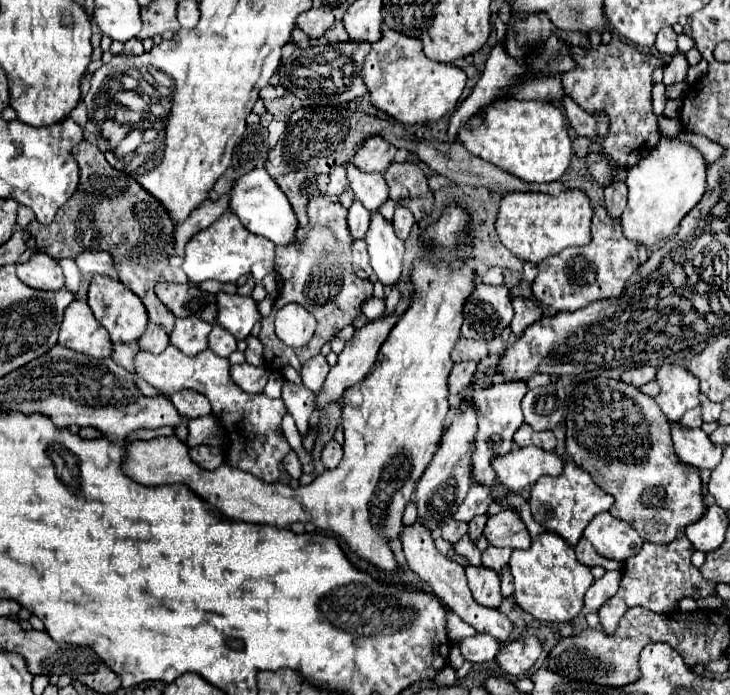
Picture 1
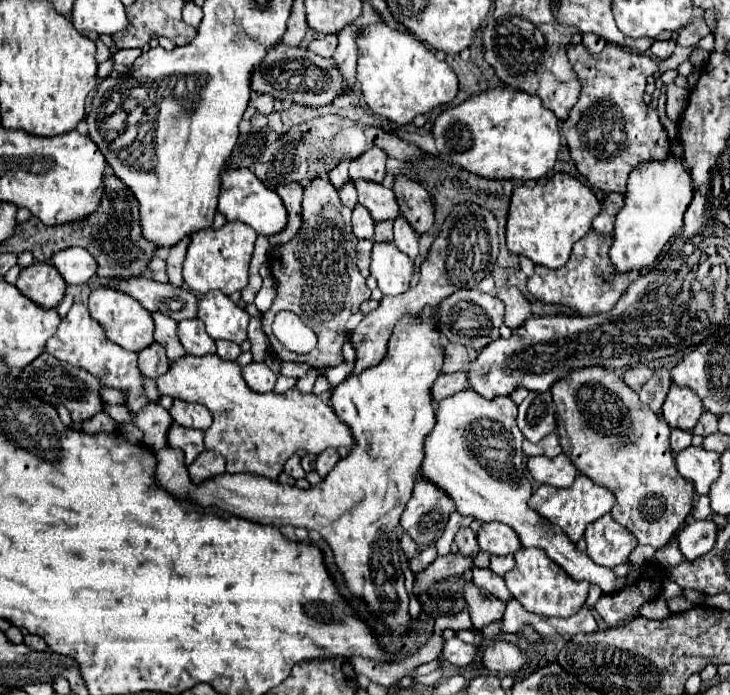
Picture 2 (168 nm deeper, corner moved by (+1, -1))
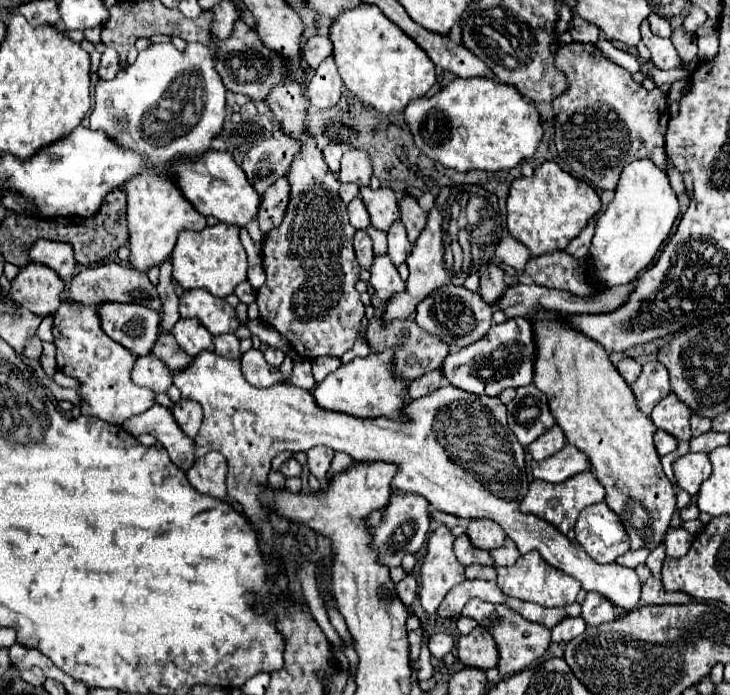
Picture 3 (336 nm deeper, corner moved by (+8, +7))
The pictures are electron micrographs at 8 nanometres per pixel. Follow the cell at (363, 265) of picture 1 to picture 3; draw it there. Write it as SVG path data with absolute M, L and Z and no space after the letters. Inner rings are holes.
M357 231L353 237L353 245L355 245L355 257L357 257L359 265L363 269L369 269L371 261L373 261L373 243L371 243L369 235L365 231Z

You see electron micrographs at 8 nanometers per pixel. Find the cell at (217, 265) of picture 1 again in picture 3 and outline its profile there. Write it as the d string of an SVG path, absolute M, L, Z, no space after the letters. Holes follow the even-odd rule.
M217 223L205 227L203 231L183 229L179 233L177 245L173 249L173 279L183 289L207 289L215 297L225 297L235 291L235 287L247 279L247 255L239 239L239 225Z

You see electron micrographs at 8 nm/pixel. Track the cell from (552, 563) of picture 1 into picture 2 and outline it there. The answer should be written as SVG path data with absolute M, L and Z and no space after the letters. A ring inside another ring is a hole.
M520 549L514 553L516 565L512 571L504 575L506 587L510 593L522 603L522 607L530 613L546 615L546 617L570 617L582 609L586 597L588 597L588 583L586 581L574 581L542 549Z

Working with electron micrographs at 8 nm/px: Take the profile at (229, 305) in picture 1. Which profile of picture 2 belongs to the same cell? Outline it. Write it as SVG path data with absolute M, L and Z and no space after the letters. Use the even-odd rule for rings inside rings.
M206 293L198 303L198 319L204 321L206 331L214 339L226 339L234 343L246 341L248 313L234 305L224 293Z

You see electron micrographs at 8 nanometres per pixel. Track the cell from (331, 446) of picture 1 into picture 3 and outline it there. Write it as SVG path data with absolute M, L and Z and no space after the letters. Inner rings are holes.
M315 447L307 451L307 467L317 479L325 479L331 459L333 459L333 451L327 447Z

